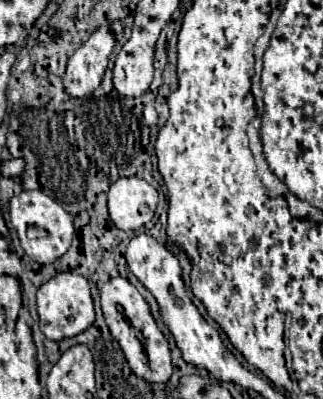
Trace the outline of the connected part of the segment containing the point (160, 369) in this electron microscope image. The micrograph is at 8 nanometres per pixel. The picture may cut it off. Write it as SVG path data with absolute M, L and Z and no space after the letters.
M122 277L110 279L100 289L100 305L102 305L102 311L104 311L106 325L112 331L112 337L120 343L132 371L138 377L146 379L146 381L166 383L170 379L170 375L172 375L170 349L168 349L168 343L166 343L162 331L158 329L156 321L150 315L150 307L140 297L136 287L130 281L122 279Z

